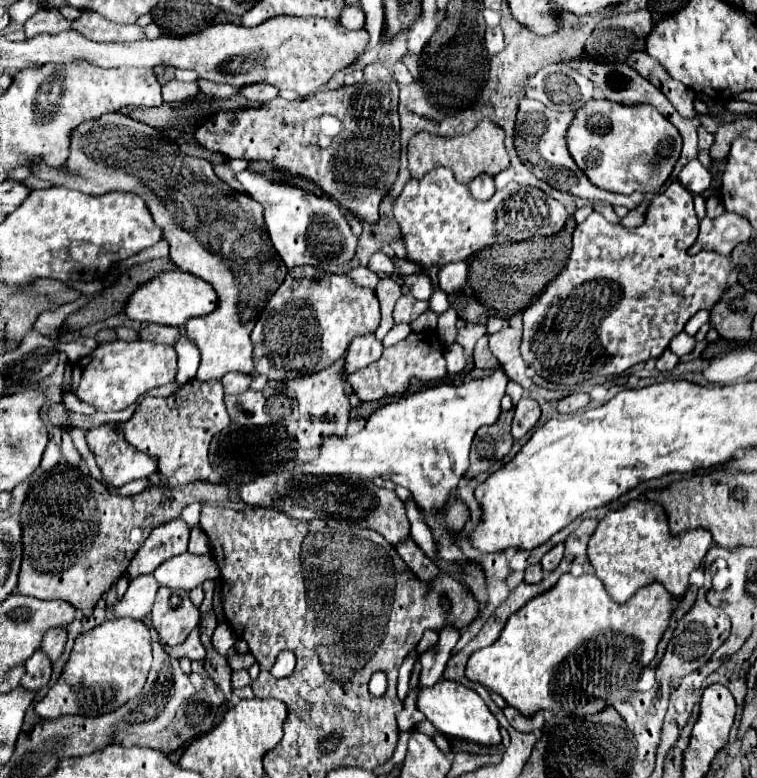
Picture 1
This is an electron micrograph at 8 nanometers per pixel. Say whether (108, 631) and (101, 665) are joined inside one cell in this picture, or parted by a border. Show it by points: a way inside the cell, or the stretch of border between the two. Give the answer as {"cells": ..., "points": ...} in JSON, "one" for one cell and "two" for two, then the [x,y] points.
{"cells":"one","points":[[105,648]]}

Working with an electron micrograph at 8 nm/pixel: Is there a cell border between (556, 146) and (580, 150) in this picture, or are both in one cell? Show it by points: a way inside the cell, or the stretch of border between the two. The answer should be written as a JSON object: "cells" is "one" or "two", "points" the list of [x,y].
{"cells":"two","points":[[575,114],[574,120],[568,129],[567,142],[570,155],[576,161],[577,166],[584,171],[594,185],[612,193],[629,196]]}

